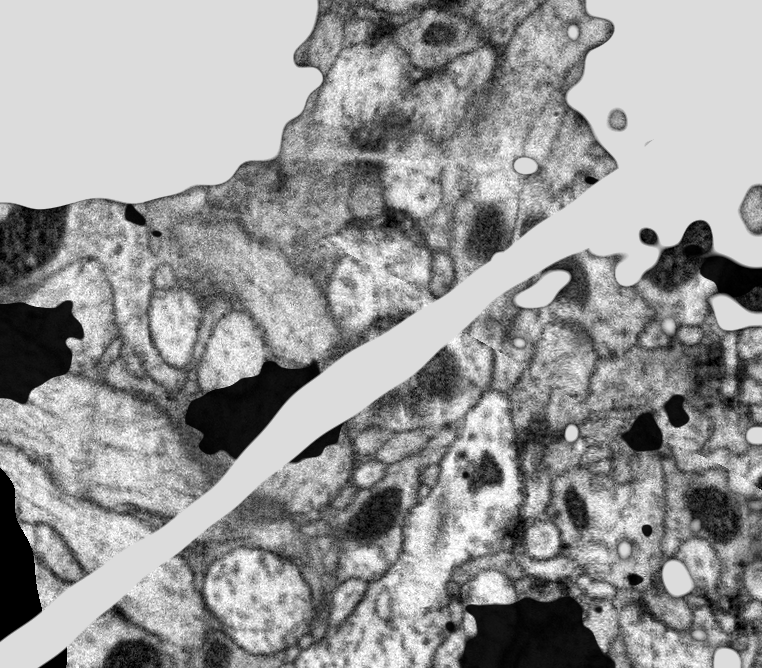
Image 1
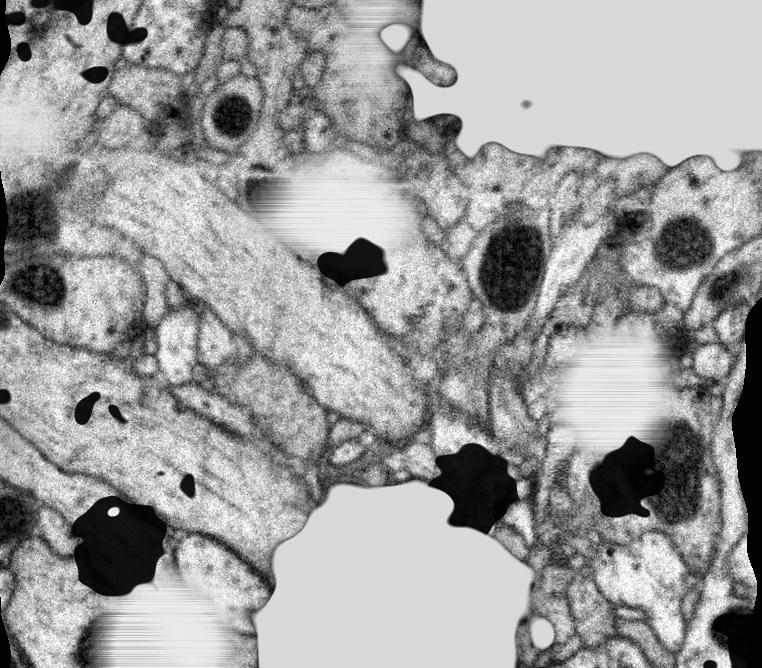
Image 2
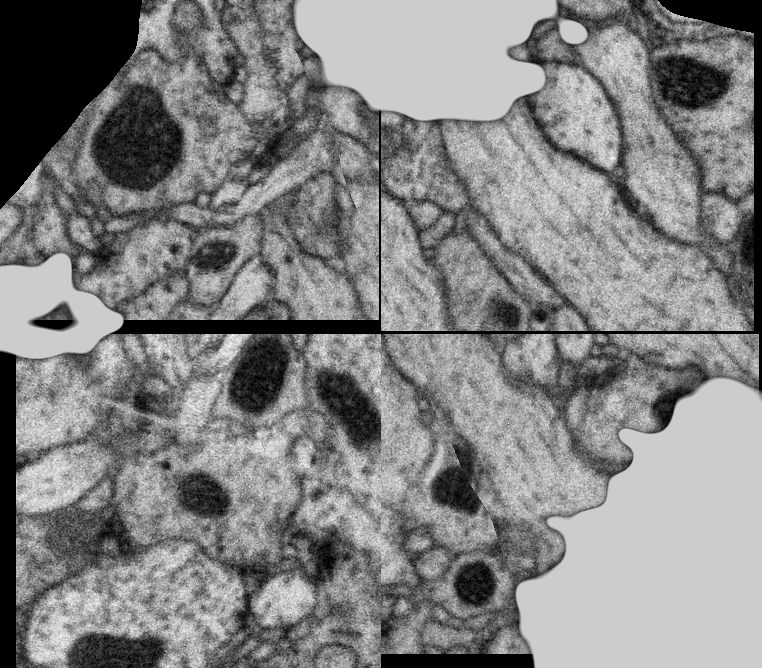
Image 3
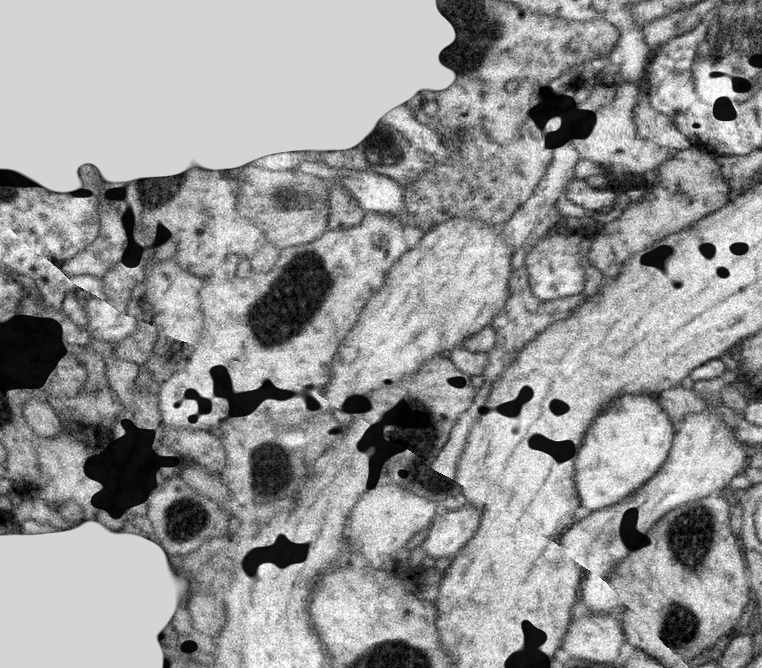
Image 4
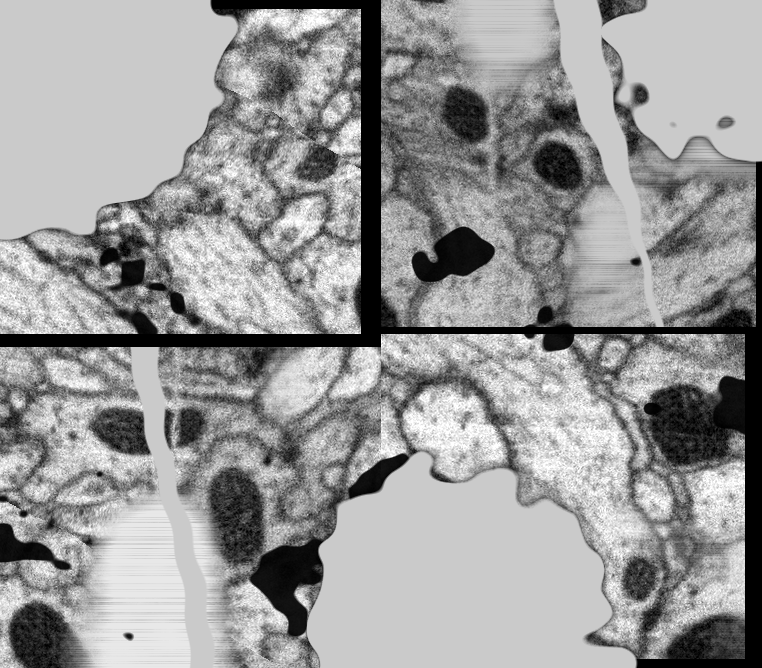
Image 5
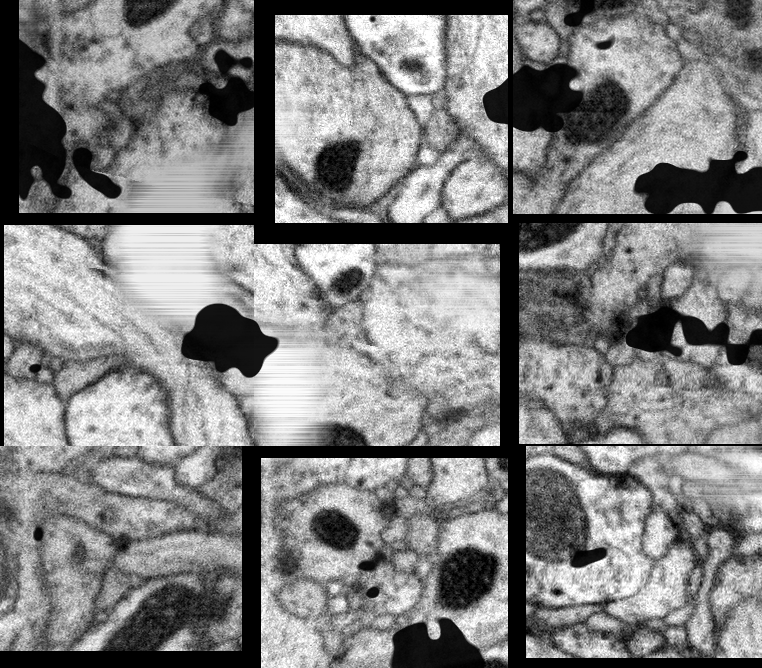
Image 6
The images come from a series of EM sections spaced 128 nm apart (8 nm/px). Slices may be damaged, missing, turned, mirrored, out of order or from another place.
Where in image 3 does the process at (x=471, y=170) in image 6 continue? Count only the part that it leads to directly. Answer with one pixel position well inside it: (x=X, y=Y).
(x=722, y=214)

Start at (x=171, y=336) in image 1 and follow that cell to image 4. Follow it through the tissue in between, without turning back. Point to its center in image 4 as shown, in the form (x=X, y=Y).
(x=452, y=532)

